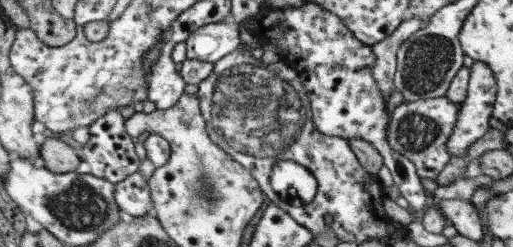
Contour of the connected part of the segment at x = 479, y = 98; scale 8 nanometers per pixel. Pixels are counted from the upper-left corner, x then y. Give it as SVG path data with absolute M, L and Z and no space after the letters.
M474 62L470 68L470 78L467 88L466 100L460 103L461 110L456 116L456 125L448 137L447 147L450 156L465 155L467 148L486 134L490 127L490 116L493 113L493 105L497 95L497 80L490 68L482 62Z

